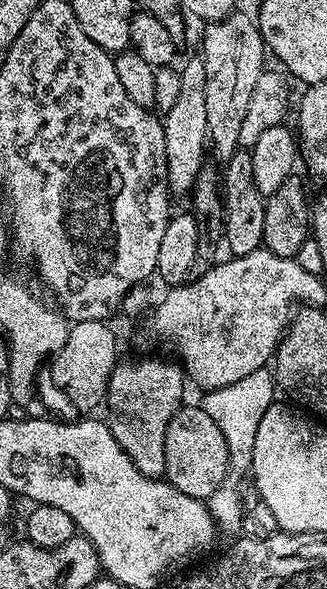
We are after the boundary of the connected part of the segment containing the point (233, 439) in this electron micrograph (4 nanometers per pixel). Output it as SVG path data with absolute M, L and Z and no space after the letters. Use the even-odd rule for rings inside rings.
M265 368L258 372L250 372L242 380L234 384L226 384L226 388L207 391L203 395L202 405L206 416L218 424L223 439L226 440L228 449L228 468L231 477L240 478L249 473L252 469L252 457L254 456L254 436L258 436L258 424L262 416L266 416L266 408L274 404L272 398L278 394L278 387L274 381L274 374L271 369Z

